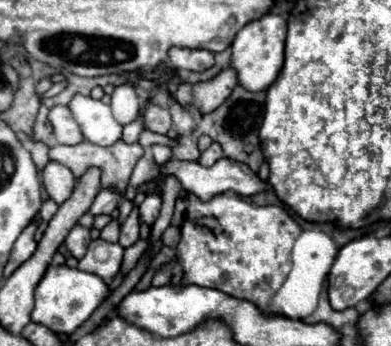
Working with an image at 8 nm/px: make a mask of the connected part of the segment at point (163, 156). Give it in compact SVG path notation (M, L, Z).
M153 145L151 151L153 151L153 157L155 157L155 161L159 165L163 165L163 163L167 163L171 159L171 149L167 145Z

